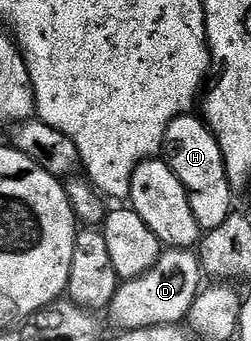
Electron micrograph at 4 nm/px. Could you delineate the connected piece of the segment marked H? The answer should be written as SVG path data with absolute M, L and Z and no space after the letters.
M183 112L168 124L164 143L164 158L169 162L172 172L184 184L190 197L192 212L201 224L203 231L214 230L228 220L232 213L230 199L232 193L225 170L225 160L220 144L213 131L201 117L193 118L193 113Z

